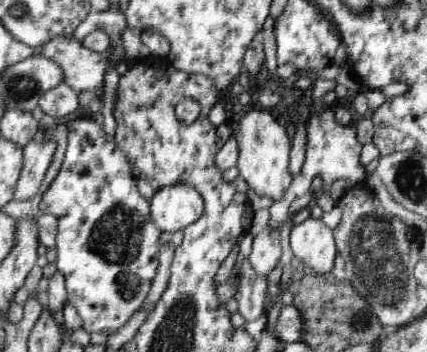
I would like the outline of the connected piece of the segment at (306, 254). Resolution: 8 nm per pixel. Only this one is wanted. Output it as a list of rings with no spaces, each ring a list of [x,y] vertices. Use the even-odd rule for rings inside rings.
[[[309,218],[291,228],[291,249],[306,267],[314,269],[317,276],[332,272],[338,253],[334,232],[321,218]]]

